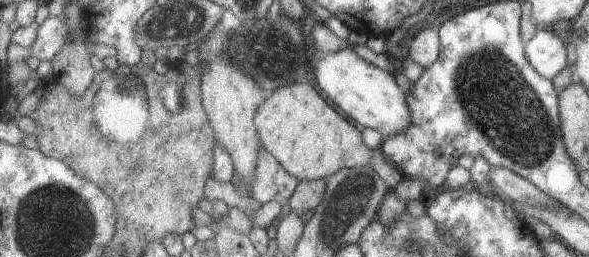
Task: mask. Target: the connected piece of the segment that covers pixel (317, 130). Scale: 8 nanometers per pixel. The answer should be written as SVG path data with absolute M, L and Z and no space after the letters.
M298 82L277 90L256 117L264 148L271 151L291 174L304 180L321 180L346 168L373 166L375 152L364 139L361 126L346 120L311 83Z

